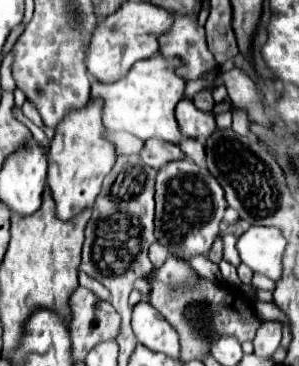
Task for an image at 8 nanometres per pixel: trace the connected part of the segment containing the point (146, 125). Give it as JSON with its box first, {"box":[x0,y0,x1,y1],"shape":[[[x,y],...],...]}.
{"box":[91,54,185,144],"shape":[[[161,54],[151,56],[147,60],[139,60],[133,64],[127,76],[115,84],[99,84],[91,86],[91,98],[103,100],[103,126],[109,132],[129,132],[141,140],[161,138],[171,144],[181,142],[181,132],[175,120],[175,106],[183,98],[185,80],[175,74],[179,60],[165,60]]]}

